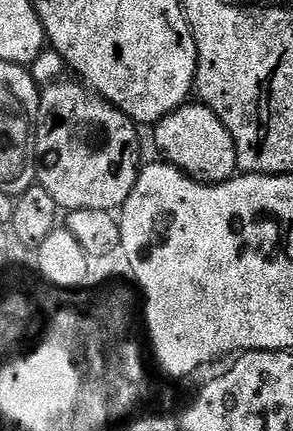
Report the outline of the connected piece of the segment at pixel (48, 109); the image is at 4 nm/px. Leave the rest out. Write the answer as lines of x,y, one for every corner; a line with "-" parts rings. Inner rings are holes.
58,81
48,84
41,91
41,104
37,106
37,118
35,120
35,157
37,158
37,183
47,189
47,193
51,193
51,197
55,197
58,208
64,209
66,212
78,211
79,209
103,209
104,211
116,212
127,201
127,197
131,197
131,189
135,189
135,181
137,173
142,166
141,159
141,139
137,136
139,131
138,124
132,119
127,118
122,111
108,103
100,95
94,93
88,86
82,85
80,82
65,83
66,81

